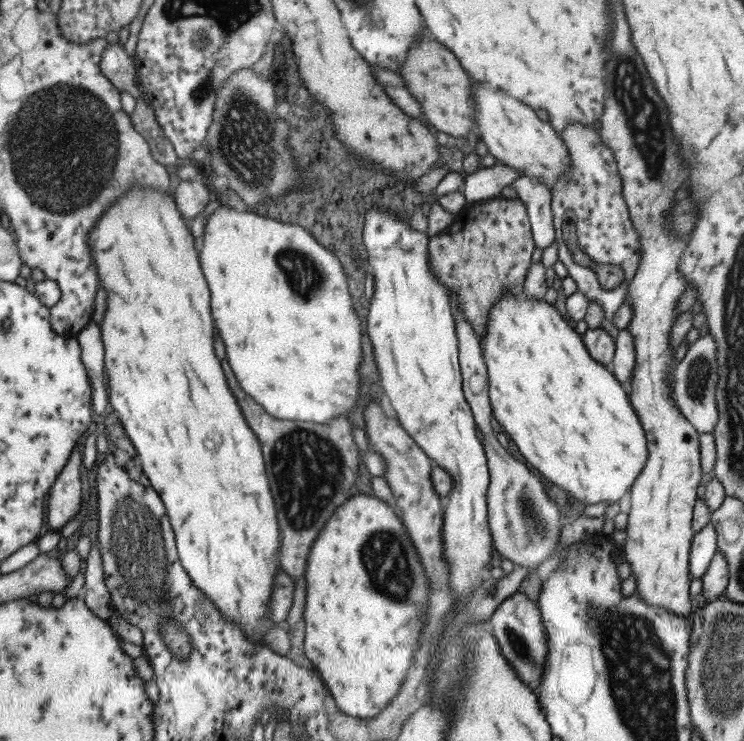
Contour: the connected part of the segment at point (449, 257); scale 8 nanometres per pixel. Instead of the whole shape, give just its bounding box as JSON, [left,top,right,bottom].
[429,197,535,339]

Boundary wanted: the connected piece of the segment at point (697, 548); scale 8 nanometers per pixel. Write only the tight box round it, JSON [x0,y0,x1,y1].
[689,524,717,579]

